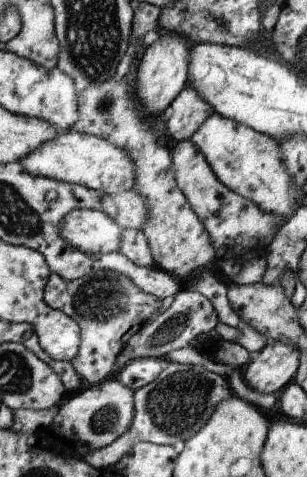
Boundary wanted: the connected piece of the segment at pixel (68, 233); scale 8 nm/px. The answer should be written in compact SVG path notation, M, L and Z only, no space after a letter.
M70 210L63 217L59 230L69 246L93 259L119 250L122 230L103 210Z

